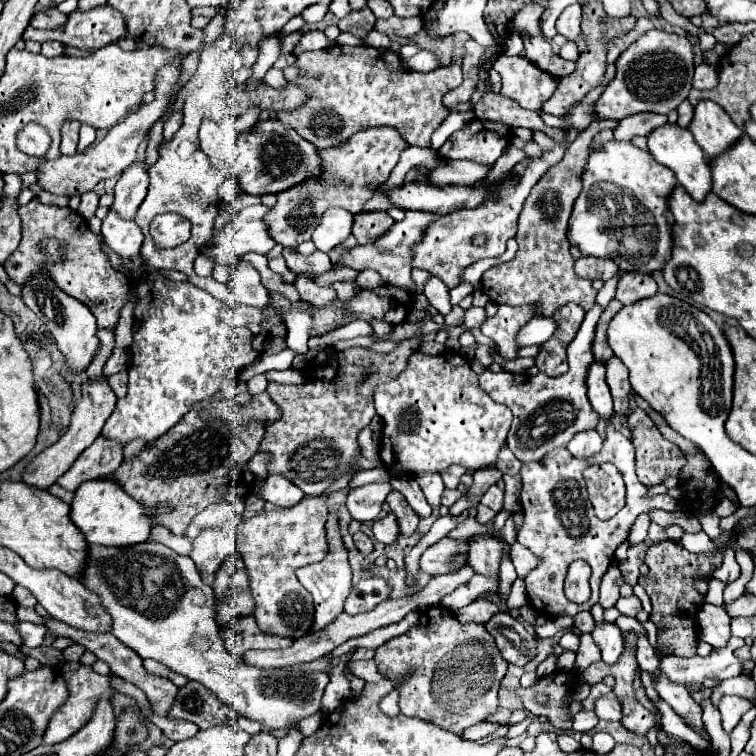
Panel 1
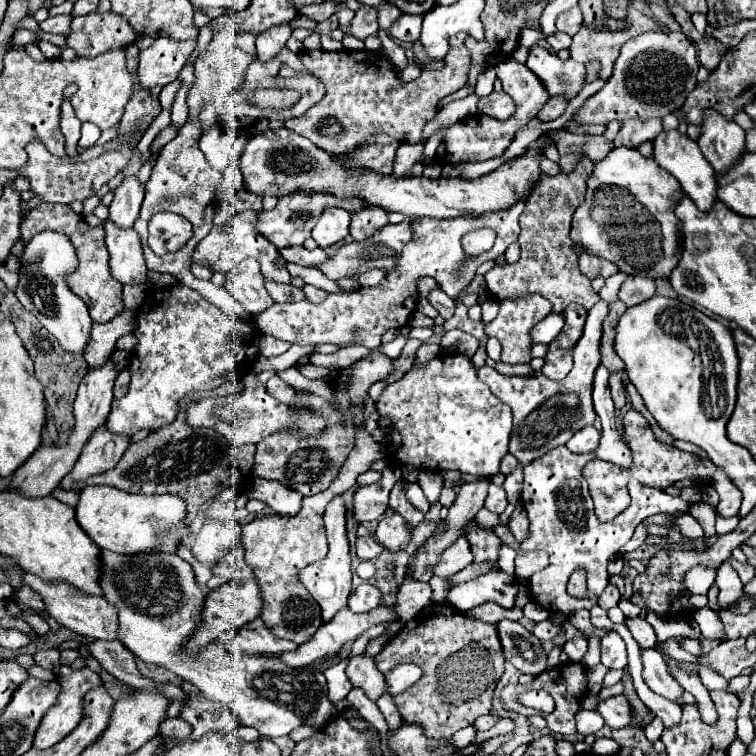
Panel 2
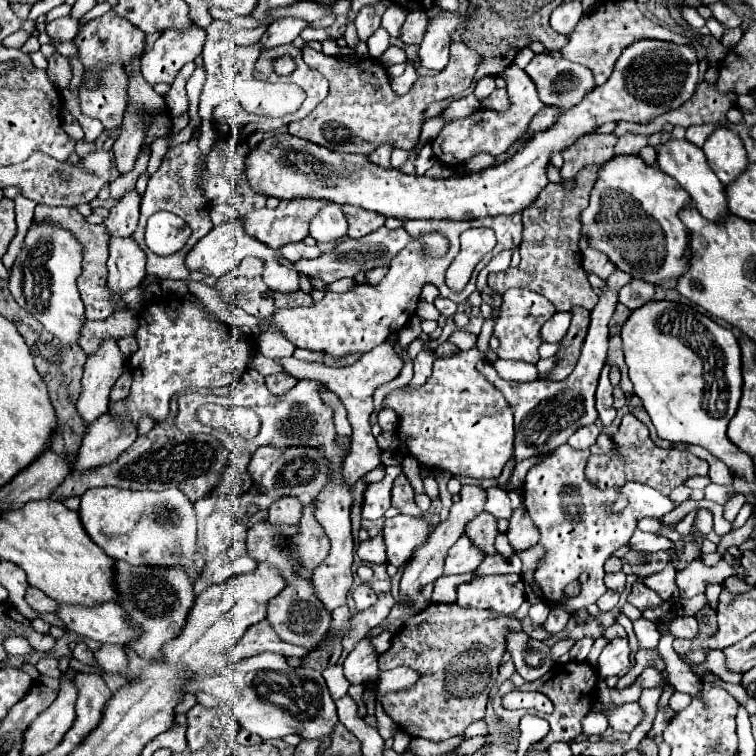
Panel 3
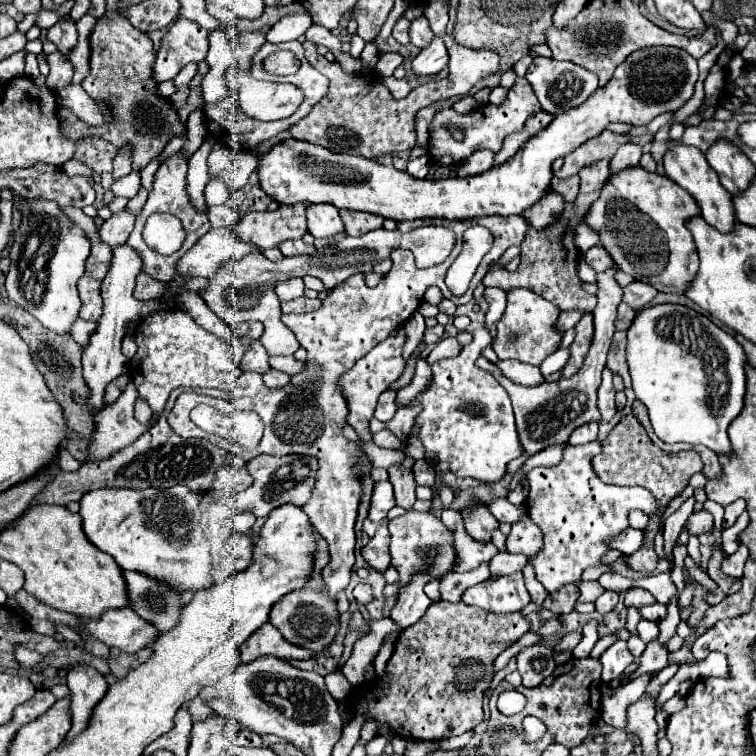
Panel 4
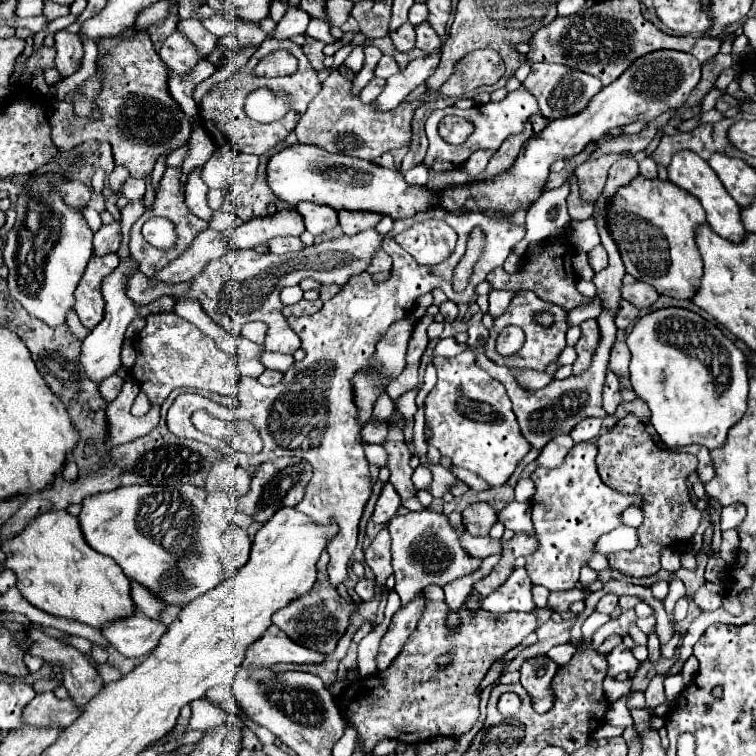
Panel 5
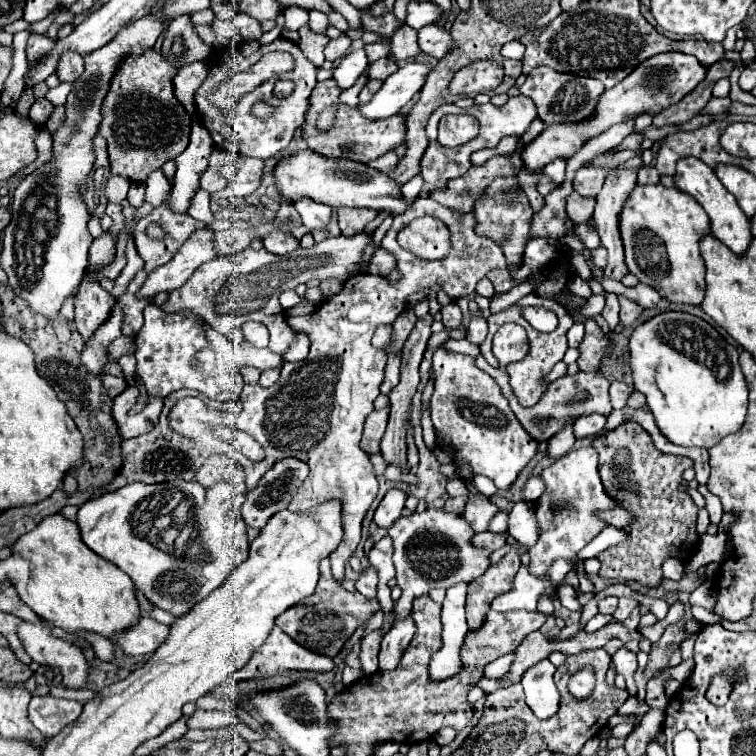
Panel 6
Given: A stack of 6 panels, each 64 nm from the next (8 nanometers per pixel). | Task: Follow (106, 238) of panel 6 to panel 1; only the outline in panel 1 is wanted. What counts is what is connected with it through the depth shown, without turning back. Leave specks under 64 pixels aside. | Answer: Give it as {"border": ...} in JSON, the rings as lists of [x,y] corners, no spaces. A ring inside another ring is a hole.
{"border":[[[144,162],[126,168],[126,172],[122,172],[114,188],[112,210],[124,220],[134,220],[142,200],[146,198],[148,184],[150,182],[148,182],[148,172],[144,170]]]}

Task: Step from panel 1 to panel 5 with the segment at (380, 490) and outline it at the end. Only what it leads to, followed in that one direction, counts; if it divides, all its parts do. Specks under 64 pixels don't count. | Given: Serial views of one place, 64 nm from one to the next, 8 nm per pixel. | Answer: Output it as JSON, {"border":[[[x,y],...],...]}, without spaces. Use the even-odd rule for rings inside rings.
{"border":[[[388,482],[388,484],[382,488],[382,494],[380,494],[378,502],[376,502],[376,510],[374,510],[374,514],[372,514],[372,520],[374,520],[376,524],[388,524],[388,522],[396,516],[400,504],[402,504],[402,498],[400,498],[398,492],[394,490],[394,486]]]}

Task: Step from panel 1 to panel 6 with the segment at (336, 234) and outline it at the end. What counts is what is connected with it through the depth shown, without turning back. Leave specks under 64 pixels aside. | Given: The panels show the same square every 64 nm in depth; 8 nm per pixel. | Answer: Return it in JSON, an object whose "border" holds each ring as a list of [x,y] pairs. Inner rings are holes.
{"border":[[[302,196],[302,198],[294,200],[294,208],[298,210],[298,214],[300,214],[300,218],[302,218],[302,224],[304,224],[308,230],[326,228],[326,224],[330,222],[330,212],[332,212],[332,208],[326,206],[326,204],[318,204],[318,202],[314,202],[312,198],[308,198],[308,196]]]}

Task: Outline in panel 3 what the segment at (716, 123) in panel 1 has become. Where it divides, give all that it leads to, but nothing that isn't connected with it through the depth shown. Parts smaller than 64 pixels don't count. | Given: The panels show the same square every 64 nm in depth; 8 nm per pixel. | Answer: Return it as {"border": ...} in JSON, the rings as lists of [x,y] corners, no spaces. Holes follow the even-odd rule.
{"border":[[[718,128],[704,144],[704,154],[708,158],[710,168],[716,172],[724,186],[736,182],[736,178],[746,170],[748,158],[742,142],[734,132],[726,128]]]}

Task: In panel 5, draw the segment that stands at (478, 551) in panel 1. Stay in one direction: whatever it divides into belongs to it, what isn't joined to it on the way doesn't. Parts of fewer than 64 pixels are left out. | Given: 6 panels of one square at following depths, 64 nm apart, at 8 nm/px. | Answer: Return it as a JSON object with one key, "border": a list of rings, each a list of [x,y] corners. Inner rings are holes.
{"border":[[[486,502],[470,504],[462,512],[462,522],[464,522],[466,530],[470,534],[474,534],[474,536],[486,536],[496,520],[498,520],[496,510],[490,504],[486,504]]]}

